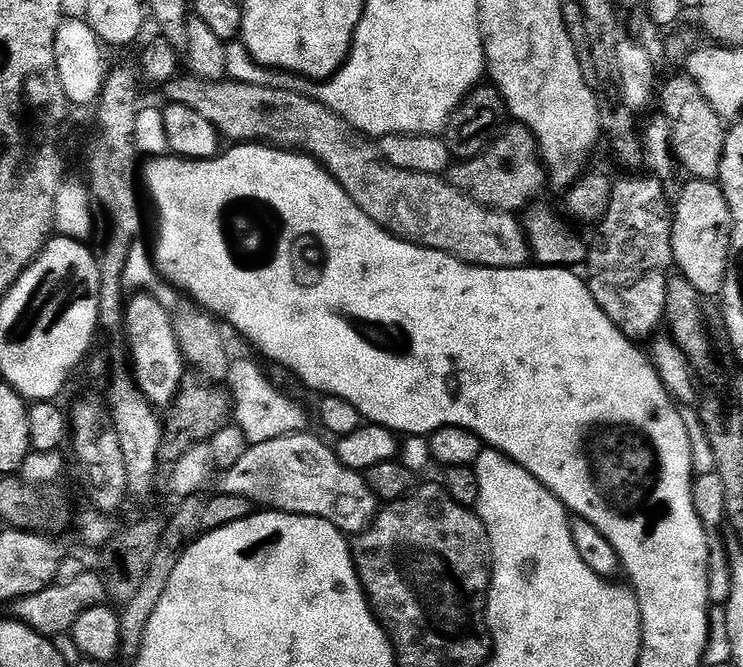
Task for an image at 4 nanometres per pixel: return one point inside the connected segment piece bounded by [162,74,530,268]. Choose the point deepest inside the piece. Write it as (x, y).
(428, 211)

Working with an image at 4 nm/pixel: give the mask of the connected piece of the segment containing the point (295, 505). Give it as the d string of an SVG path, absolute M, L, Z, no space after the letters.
M307 431L295 432L293 436L274 438L274 442L251 445L246 457L248 464L248 489L246 495L253 505L273 512L285 512L291 516L317 516L339 532L359 534L371 526L378 511L376 495L364 481L361 473L348 469L336 456L335 447L323 444L316 436L308 436Z

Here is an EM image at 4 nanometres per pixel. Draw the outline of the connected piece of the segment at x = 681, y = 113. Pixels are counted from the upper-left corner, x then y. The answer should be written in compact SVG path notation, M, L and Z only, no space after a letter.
M679 74L680 76L672 76L668 81L663 81L662 87L658 92L658 108L660 104L662 116L671 121L672 124L672 150L675 153L675 163L679 165L681 169L685 172L688 171L687 174L691 179L694 180L716 180L720 174L720 167L722 166L722 150L724 149L724 133L726 131L725 121L721 120L720 116L713 110L710 106L710 102L706 102L706 98L702 94L700 90L698 90L698 86L694 83L687 74Z

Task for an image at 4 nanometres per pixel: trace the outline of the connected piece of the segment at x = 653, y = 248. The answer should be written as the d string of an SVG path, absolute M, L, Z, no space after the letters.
M653 175L625 176L625 180L613 183L609 208L598 221L596 241L591 241L588 249L586 283L602 314L618 326L627 340L651 341L665 323L666 292L673 267L673 209L663 186Z

